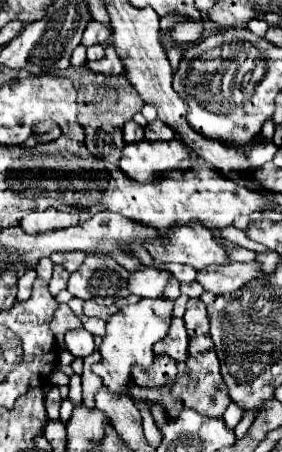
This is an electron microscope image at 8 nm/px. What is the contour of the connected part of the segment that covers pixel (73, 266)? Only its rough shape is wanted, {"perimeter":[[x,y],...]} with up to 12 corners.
{"perimeter":[[82,251],[50,255],[54,265],[70,273],[78,271],[86,253]]}

